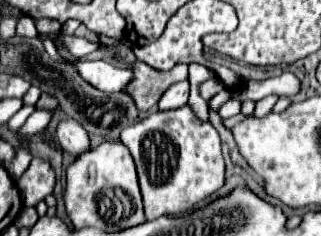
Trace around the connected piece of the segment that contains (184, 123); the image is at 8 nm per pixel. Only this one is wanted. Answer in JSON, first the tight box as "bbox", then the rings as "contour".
{"bbox":[120,104,224,220],"contour":[[[190,104],[176,110],[154,112],[146,116],[144,120],[128,126],[120,134],[120,142],[130,150],[136,162],[146,220],[152,220],[158,216],[184,216],[224,186],[224,158],[220,152],[218,130],[210,122],[202,122],[194,114]]]}

